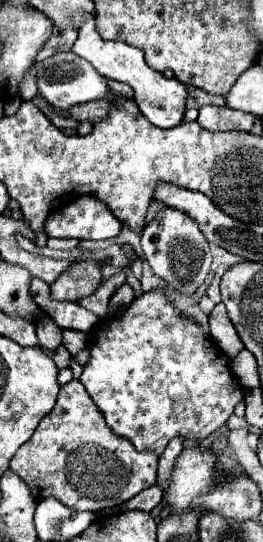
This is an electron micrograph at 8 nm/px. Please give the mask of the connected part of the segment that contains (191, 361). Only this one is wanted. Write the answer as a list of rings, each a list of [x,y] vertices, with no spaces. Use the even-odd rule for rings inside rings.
[[[163,288],[143,292],[129,306],[95,324],[89,338],[89,360],[79,380],[117,436],[127,438],[139,452],[151,450],[157,456],[177,436],[181,440],[205,440],[223,428],[233,416],[235,406],[243,402],[243,388],[233,380],[229,358],[213,344],[201,324],[175,308]]]

